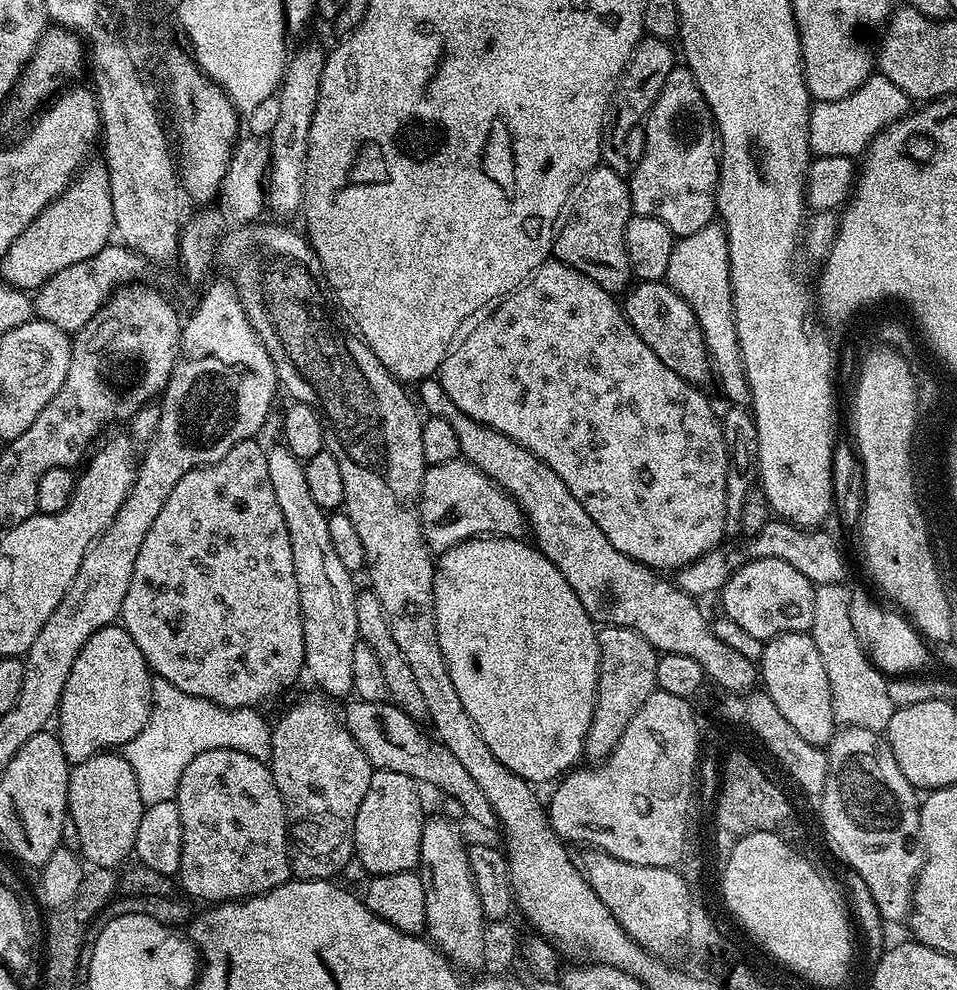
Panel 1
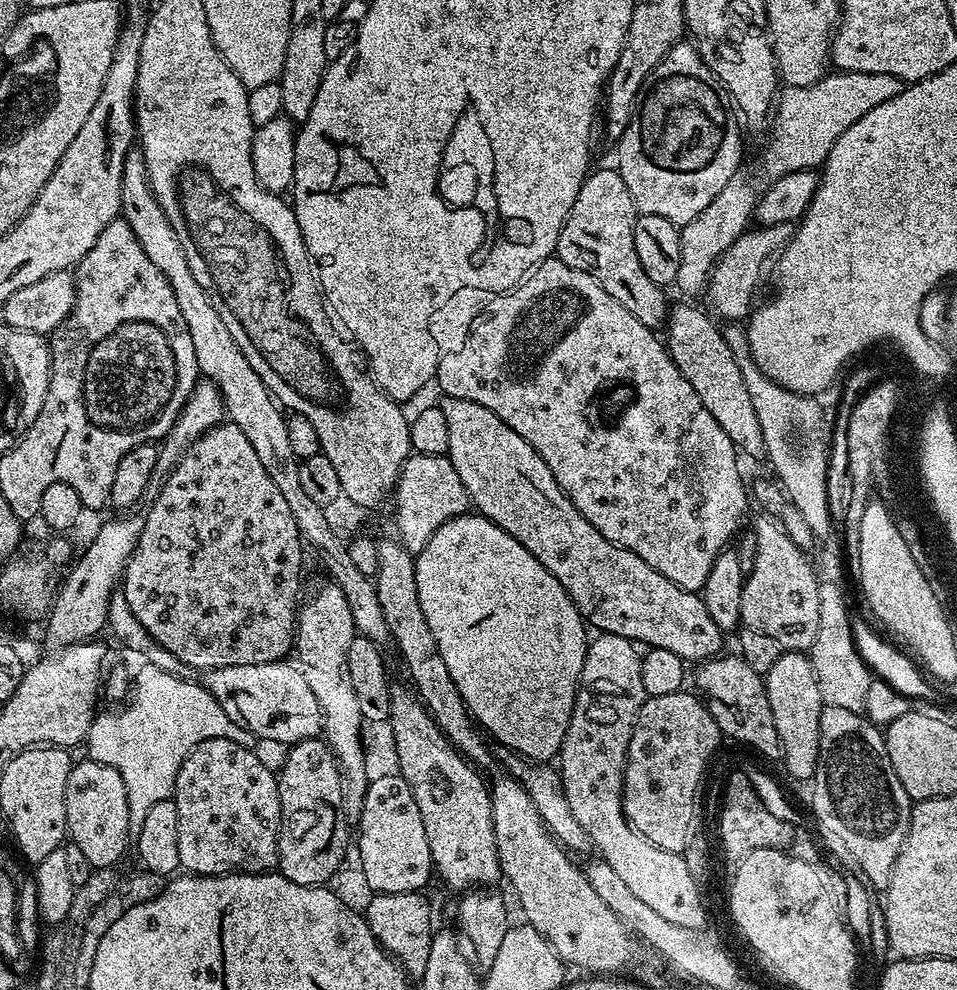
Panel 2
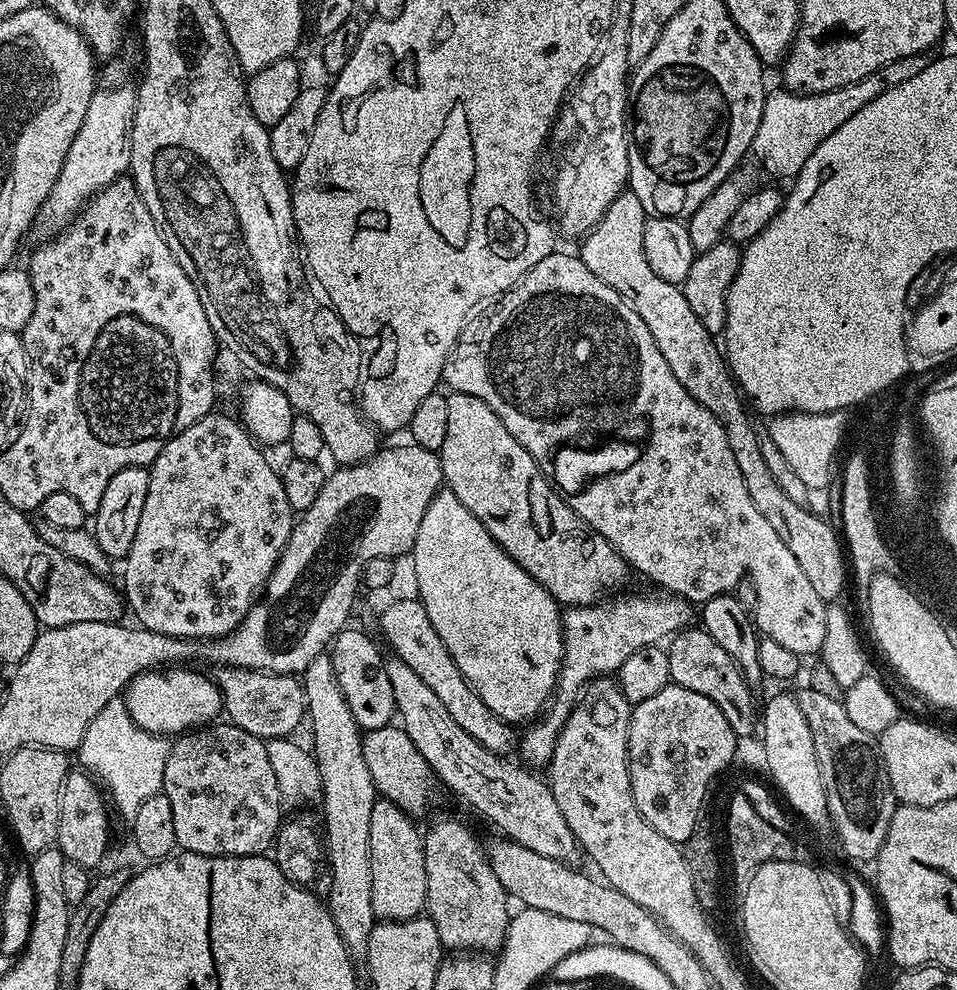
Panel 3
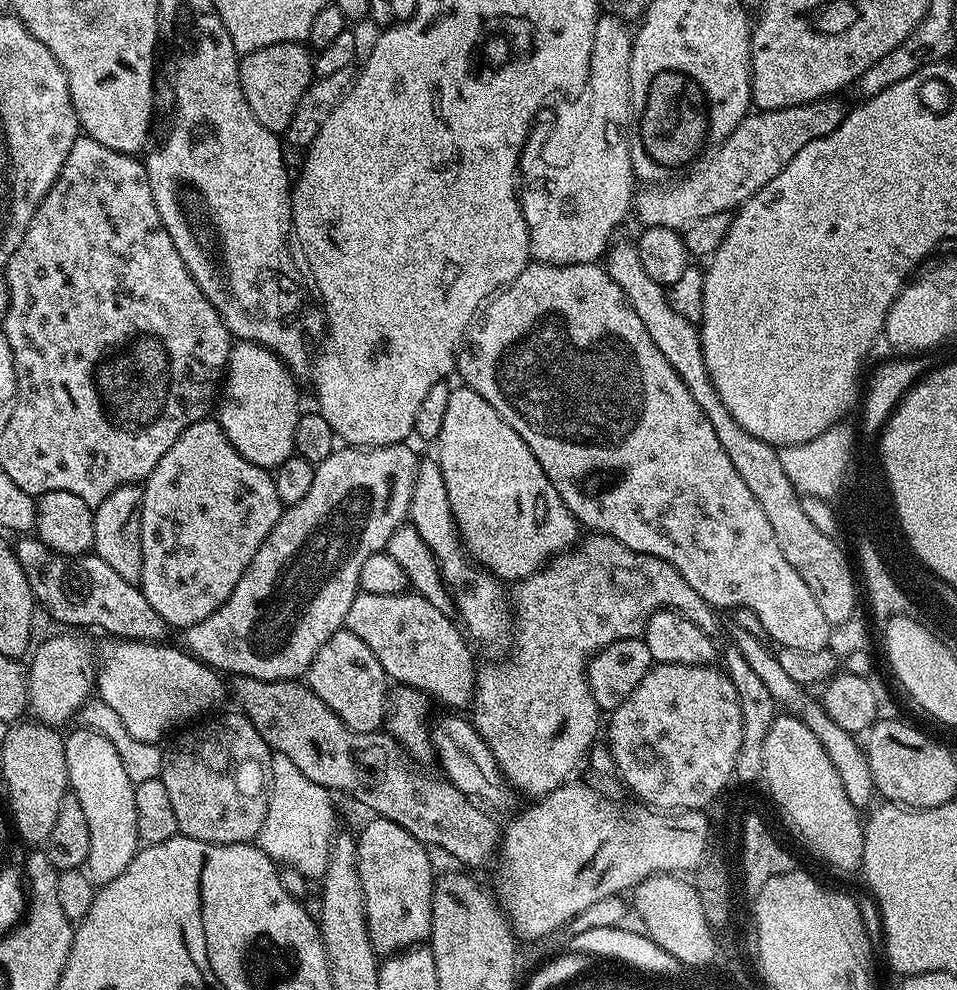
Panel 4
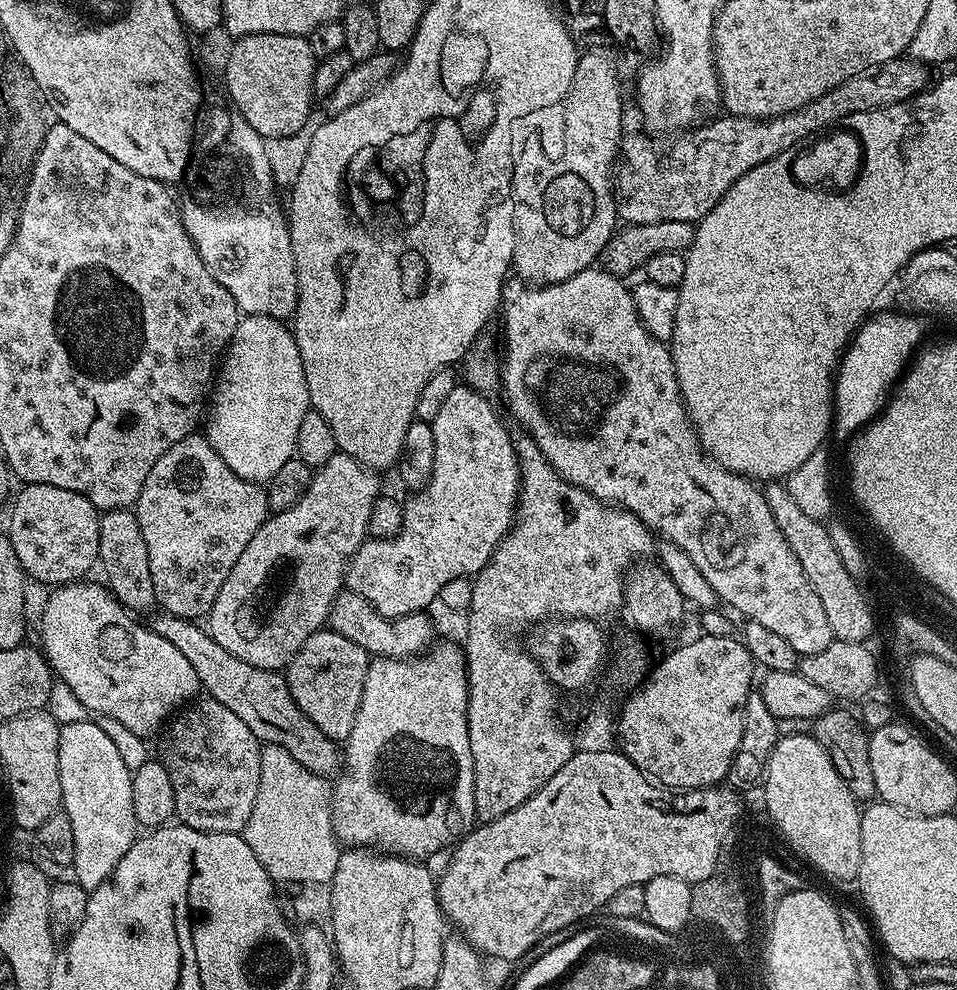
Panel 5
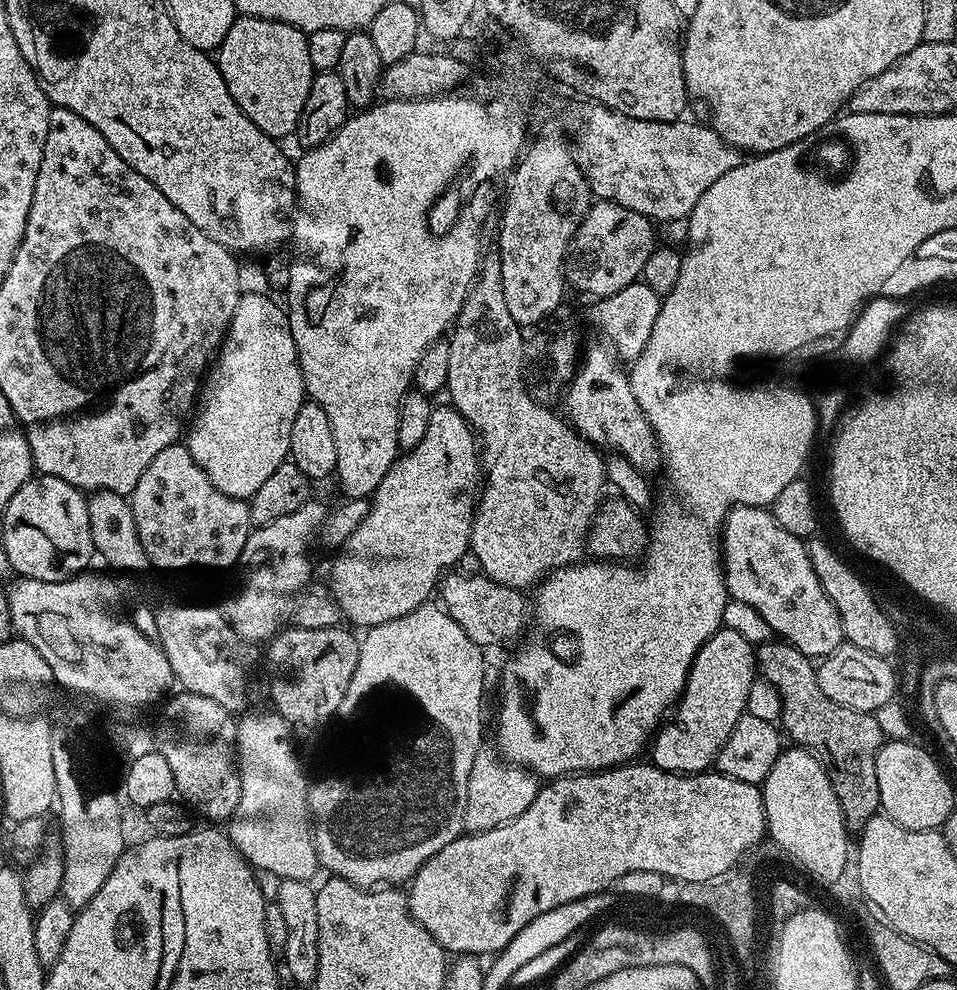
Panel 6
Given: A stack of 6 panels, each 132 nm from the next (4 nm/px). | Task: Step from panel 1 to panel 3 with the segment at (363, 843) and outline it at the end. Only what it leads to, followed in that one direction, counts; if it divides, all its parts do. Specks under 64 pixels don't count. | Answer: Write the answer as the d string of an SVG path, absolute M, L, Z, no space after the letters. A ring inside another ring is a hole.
M378 798L374 802L374 810L370 813L370 878L372 879L372 901L374 902L374 914L377 921L381 920L409 920L421 915L425 911L428 895L426 894L426 862L424 861L424 842L421 829L416 829L417 821L405 812L394 802Z

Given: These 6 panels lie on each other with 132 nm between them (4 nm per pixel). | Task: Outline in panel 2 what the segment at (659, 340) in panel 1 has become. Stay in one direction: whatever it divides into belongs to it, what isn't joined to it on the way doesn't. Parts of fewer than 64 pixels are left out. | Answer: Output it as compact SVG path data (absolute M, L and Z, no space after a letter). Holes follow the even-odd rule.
M673 305L664 326L665 347L679 372L694 387L694 392L702 399L706 410L714 416L722 430L726 431L732 444L743 455L745 453L761 459L765 455L765 438L762 436L758 414L751 404L750 390L746 387L741 367L731 353L721 327L710 320L709 313L706 314L694 306Z

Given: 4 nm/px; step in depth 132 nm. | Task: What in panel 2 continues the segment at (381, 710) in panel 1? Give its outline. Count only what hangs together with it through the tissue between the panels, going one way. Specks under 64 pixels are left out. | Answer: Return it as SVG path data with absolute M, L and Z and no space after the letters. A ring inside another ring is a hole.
M282 659L275 660L274 662L266 662L265 664L255 664L254 666L222 666L221 668L210 668L203 673L202 683L205 690L216 699L218 706L222 706L222 710L226 710L226 718L230 718L230 722L238 722L238 726L242 726L256 740L269 739L291 746L299 742L299 740L317 739L321 735L324 726L324 717L322 716L322 706L318 706L318 698L314 698L313 692L310 691L310 685L306 682L306 674L302 674L299 663L288 663L289 661L287 659Z

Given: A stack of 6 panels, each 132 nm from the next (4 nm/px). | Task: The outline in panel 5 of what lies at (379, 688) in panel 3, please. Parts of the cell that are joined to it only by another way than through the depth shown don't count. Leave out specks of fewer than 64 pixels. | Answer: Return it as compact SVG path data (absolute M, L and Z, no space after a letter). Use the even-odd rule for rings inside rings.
M321 630L302 642L298 654L294 654L288 663L283 678L294 702L298 702L298 710L302 710L302 714L306 714L326 738L343 742L354 728L354 718L358 718L369 663L368 652L362 650L358 642L350 642L350 638L342 638L342 634L331 630Z

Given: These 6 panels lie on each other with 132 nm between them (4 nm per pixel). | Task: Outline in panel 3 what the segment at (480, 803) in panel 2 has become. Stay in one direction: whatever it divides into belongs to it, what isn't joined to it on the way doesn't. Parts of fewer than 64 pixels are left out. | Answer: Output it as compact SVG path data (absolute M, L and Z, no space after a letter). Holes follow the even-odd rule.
M444 816L429 826L423 833L424 861L426 862L426 912L438 930L438 938L445 949L456 952L492 954L504 947L504 936L508 933L508 903L510 897L502 882L498 882L488 861L485 845L480 845L476 832L464 820L456 816Z

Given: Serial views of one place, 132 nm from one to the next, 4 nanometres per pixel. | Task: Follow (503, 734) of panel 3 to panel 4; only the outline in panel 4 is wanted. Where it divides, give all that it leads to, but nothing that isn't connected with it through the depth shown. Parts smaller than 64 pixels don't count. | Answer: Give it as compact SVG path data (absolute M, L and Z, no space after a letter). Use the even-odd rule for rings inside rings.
M412 590L394 594L370 594L359 591L354 602L350 602L344 628L350 634L358 634L358 638L366 642L366 647L373 652L374 658L382 662L382 670L389 681L405 688L416 688L432 698L437 696L448 710L467 709L471 705L472 697L476 695L478 664L472 661L472 652L468 649L469 641L465 633L454 623L453 617L442 614L437 607L430 606L426 598Z

